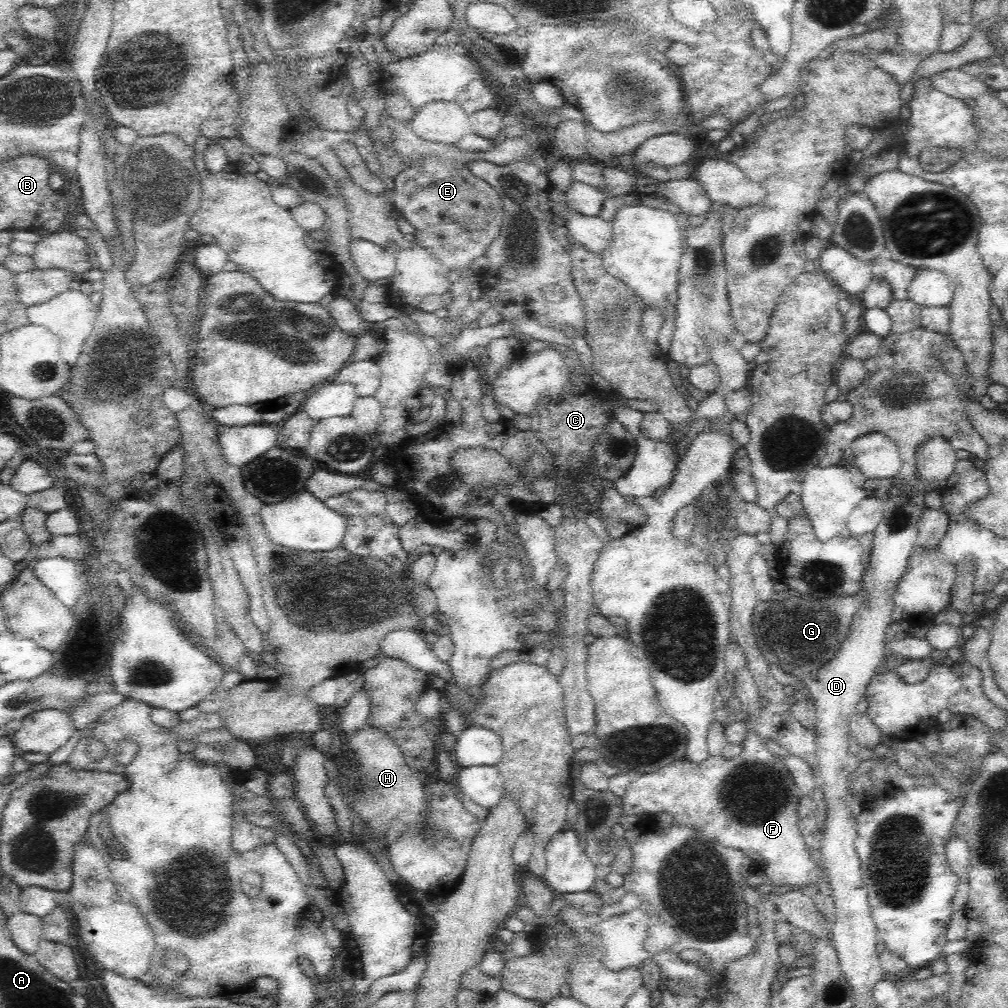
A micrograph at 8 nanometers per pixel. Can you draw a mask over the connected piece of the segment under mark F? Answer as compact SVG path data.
M731 642L726 648L724 659L727 674L734 678L733 696L740 701L740 710L746 712L747 720L750 720L746 721L750 725L750 730L746 732L746 738L741 744L741 754L733 759L706 758L704 762L698 762L698 764L691 762L688 758L679 759L669 766L664 766L658 772L635 776L621 796L623 813L646 816L656 816L659 812L672 814L674 823L698 829L702 837L718 841L726 848L742 850L753 861L760 862L767 882L781 890L799 888L802 884L816 885L818 880L825 876L825 871L821 863L814 860L804 843L804 837L800 834L798 822L801 818L798 814L798 798L801 798L801 795L798 794L798 789L786 766L781 763L780 756L771 754L766 746L766 740L760 738L755 732L756 720L762 708L760 705L762 698L750 673L744 650L738 644Z

